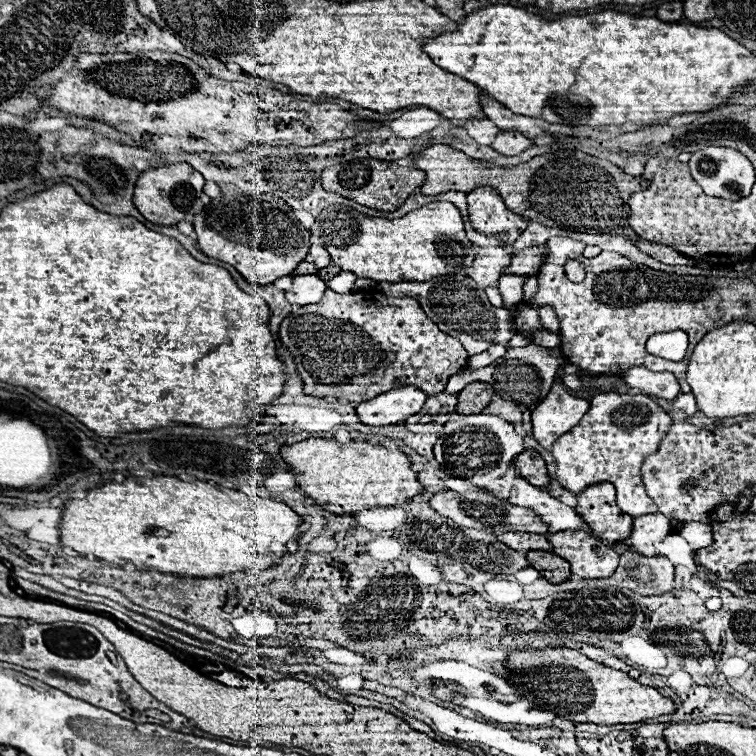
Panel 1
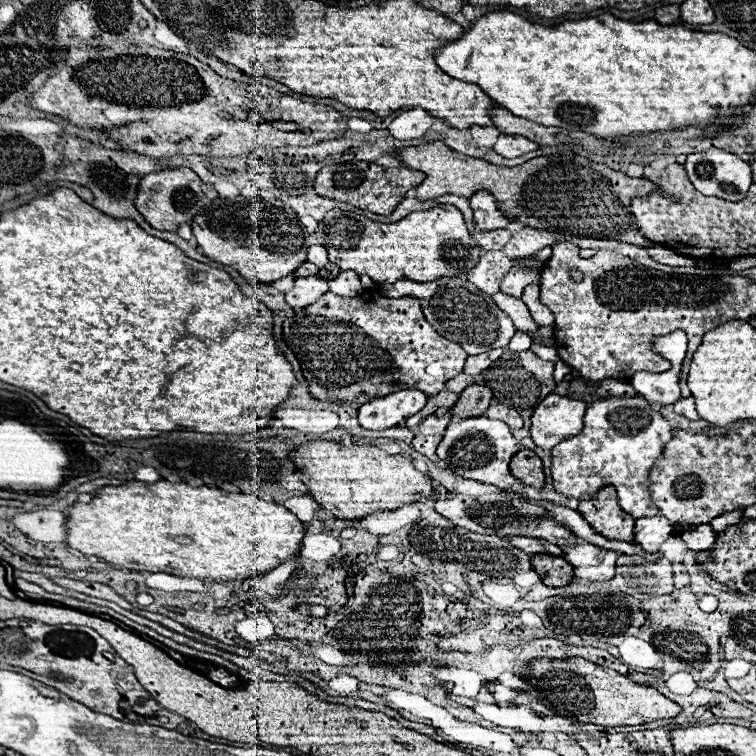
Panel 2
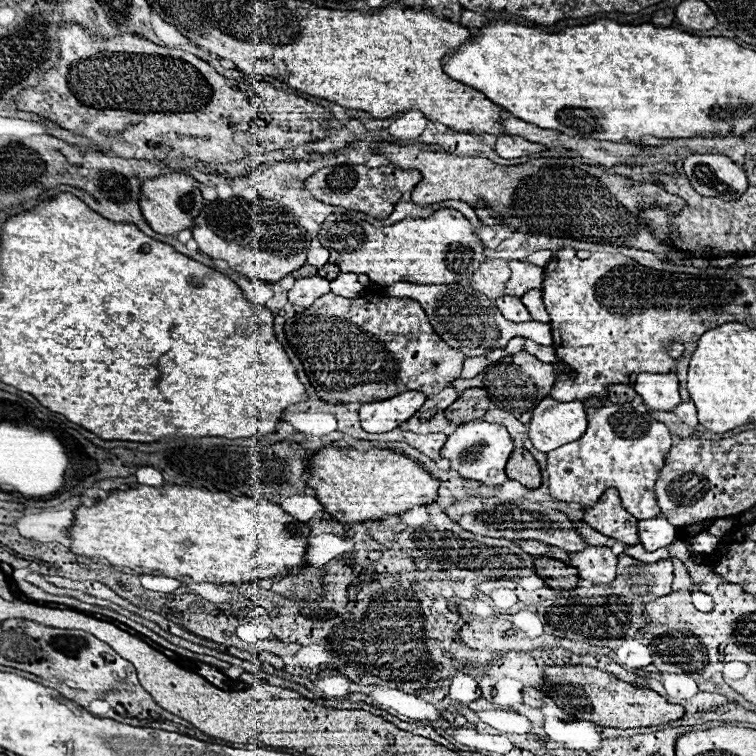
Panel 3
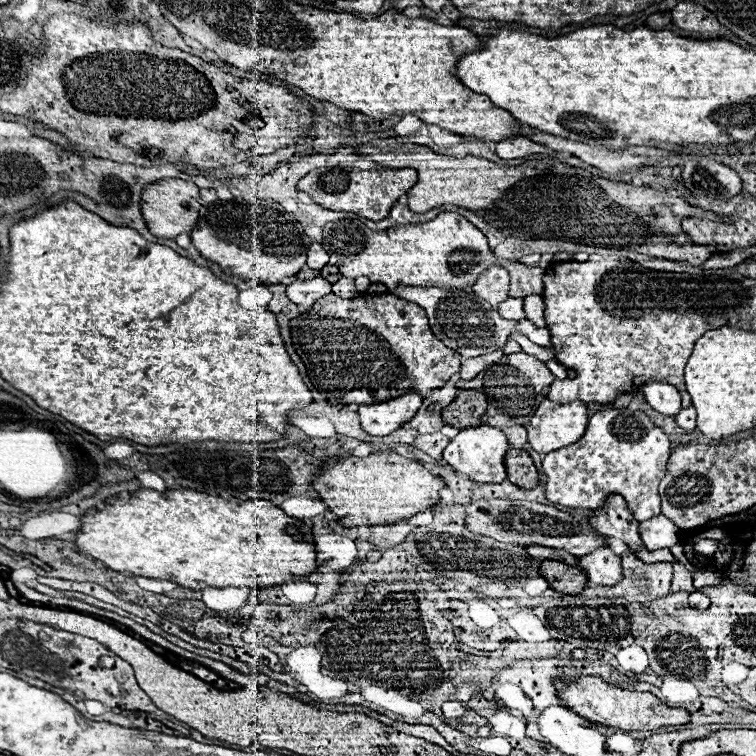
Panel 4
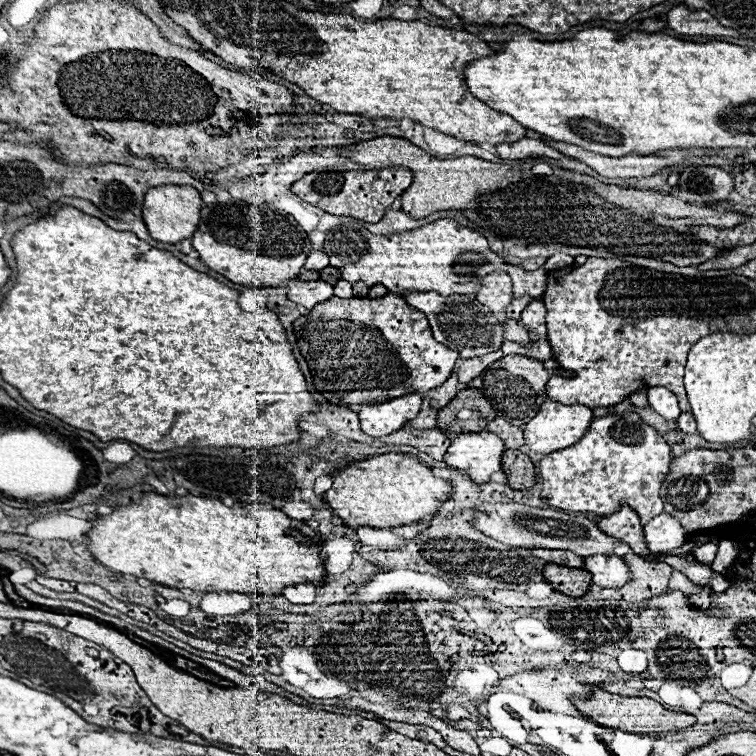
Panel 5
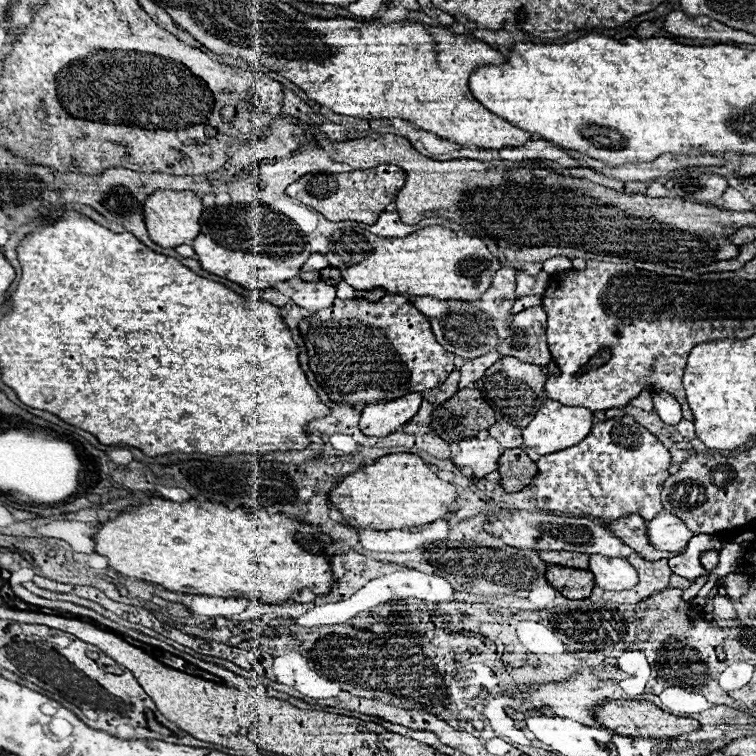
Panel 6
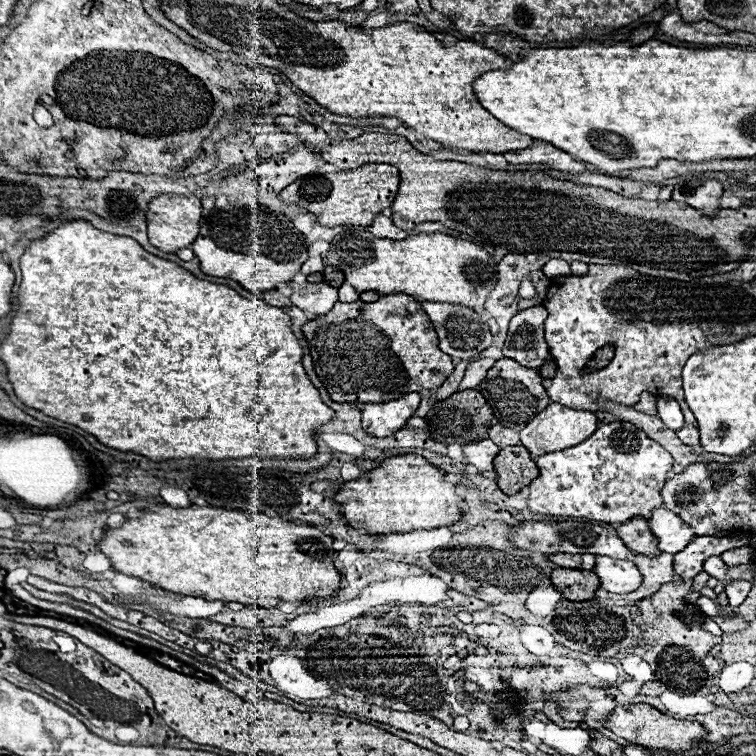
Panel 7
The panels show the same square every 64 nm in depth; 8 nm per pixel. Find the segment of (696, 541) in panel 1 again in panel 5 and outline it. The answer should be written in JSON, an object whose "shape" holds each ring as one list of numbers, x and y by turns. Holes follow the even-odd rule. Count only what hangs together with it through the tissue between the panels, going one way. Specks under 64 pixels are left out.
{"shape":[[708,542,708,544,704,544,704,546,698,546,698,548,694,550,694,556,696,556,698,562,710,566,710,564,714,562,714,558,716,558,716,550,718,550,718,546,716,546,714,542]]}

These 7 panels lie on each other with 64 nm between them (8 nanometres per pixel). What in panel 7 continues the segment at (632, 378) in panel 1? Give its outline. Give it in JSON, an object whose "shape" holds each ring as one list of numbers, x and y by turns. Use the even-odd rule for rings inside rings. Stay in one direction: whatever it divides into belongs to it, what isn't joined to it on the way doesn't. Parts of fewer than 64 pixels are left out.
{"shape":[[660,396,660,398,658,398,658,416,660,416,662,422,664,422,670,430,674,430,674,432,678,432,678,430,684,428,682,410,680,410,678,402,672,400,672,398,668,398,668,396]]}

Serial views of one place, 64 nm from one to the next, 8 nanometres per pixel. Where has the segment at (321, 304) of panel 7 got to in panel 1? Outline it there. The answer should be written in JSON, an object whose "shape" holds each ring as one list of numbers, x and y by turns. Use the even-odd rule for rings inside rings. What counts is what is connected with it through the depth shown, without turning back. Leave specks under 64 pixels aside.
{"shape":[[316,274,294,276,294,286,290,292,286,292,286,300,296,306,316,304,324,296,326,288,328,288,326,282,320,280]]}

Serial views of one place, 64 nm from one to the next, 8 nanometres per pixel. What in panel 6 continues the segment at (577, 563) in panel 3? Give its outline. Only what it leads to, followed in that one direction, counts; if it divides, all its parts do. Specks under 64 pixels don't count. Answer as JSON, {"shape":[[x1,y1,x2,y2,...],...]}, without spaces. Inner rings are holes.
{"shape":[[590,556,590,568,596,576,596,586,602,590,630,590,638,584,638,572,626,558,606,558,606,556]]}

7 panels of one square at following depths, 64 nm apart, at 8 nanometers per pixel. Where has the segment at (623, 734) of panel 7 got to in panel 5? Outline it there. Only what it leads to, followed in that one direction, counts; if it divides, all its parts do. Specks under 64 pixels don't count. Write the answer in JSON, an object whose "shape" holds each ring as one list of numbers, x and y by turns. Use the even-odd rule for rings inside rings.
{"shape":[[594,688,594,692,590,694,588,700,580,700,574,698,576,708,592,718,592,722,606,726,606,728,614,728,614,730,622,730,622,732,630,732,630,734,652,734,652,736,660,736,664,732,678,732,682,728,688,728,692,724,696,724,696,718,690,714,682,714,682,712,672,712,666,710,662,704,658,704,652,698,630,698,630,696,618,696,618,694,608,694,600,688]]}

